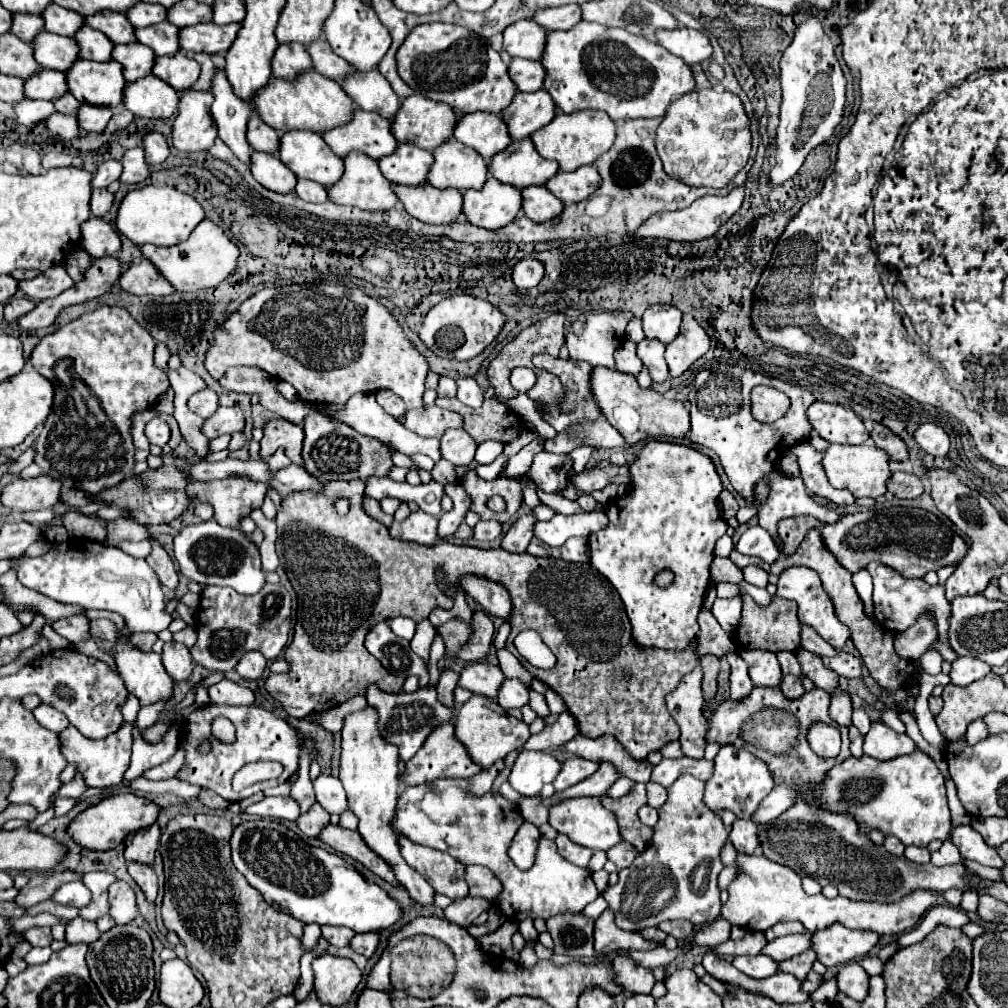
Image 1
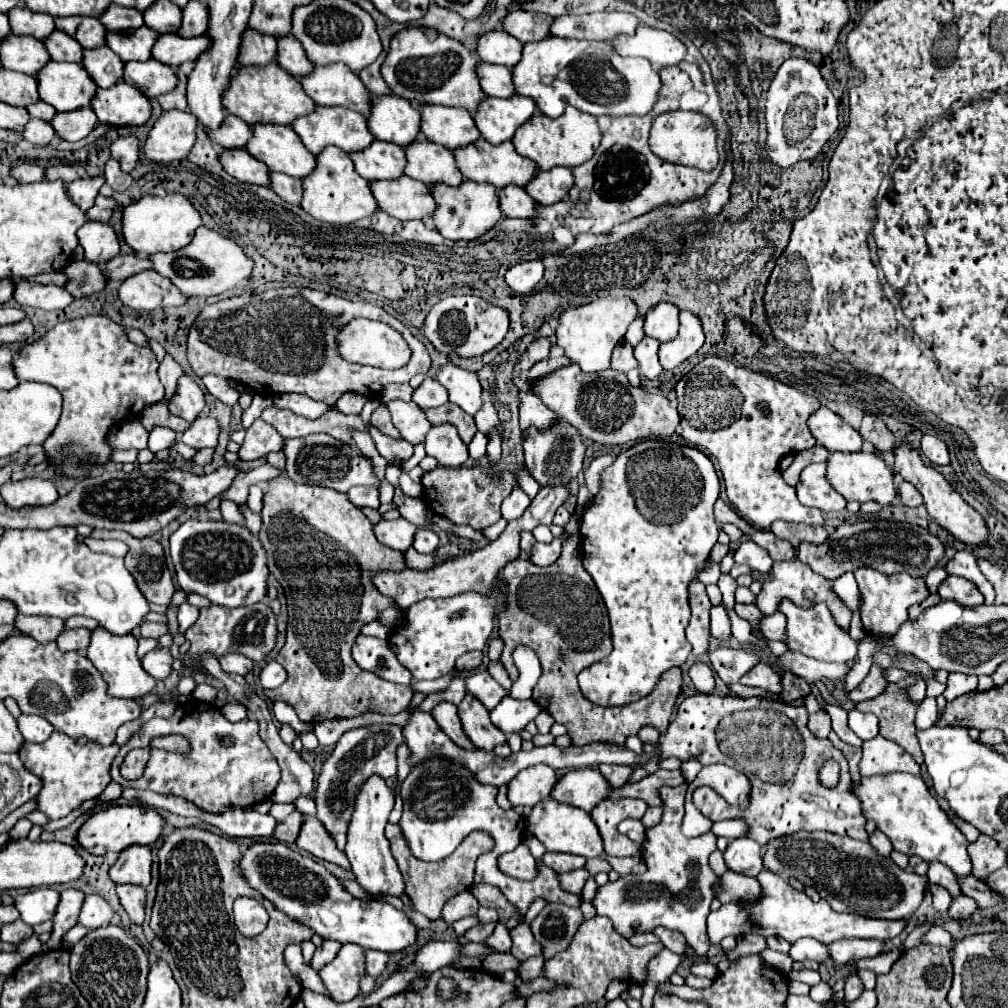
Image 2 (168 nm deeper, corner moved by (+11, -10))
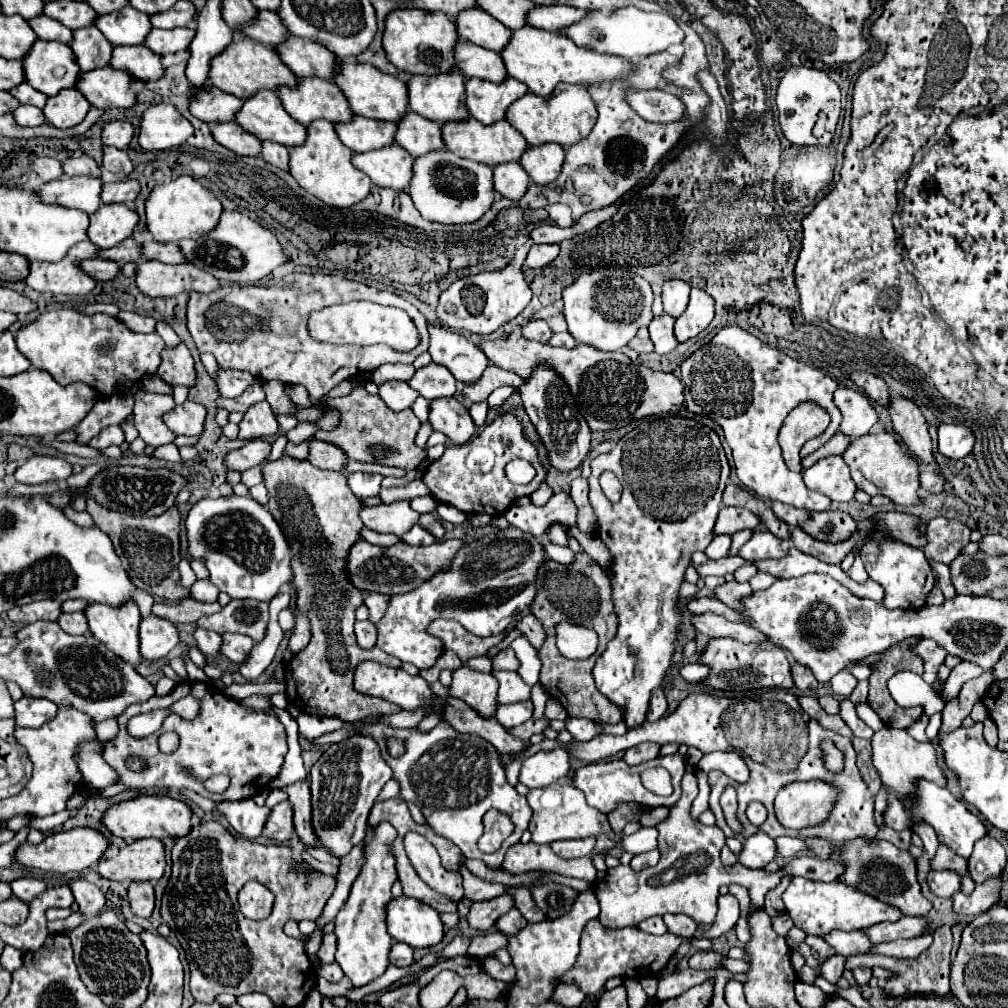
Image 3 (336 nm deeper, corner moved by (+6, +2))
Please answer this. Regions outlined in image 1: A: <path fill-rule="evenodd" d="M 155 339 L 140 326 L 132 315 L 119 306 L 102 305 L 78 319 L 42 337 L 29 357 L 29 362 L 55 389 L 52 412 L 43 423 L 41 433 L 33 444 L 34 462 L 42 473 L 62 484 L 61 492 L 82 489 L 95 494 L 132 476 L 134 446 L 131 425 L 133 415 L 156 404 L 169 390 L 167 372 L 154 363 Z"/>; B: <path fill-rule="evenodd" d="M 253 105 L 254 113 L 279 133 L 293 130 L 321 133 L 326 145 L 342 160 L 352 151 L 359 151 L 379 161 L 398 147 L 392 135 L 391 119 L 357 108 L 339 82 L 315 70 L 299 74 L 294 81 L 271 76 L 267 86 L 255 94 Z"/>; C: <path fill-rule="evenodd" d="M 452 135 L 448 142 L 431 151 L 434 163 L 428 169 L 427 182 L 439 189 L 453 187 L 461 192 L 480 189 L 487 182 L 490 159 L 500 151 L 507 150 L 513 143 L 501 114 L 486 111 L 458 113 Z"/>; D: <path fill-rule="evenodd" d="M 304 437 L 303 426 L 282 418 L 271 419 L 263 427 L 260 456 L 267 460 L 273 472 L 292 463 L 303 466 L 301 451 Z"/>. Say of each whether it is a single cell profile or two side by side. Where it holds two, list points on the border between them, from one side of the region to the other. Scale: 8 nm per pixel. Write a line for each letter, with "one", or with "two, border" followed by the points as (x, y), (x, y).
A: one
B: two, border (357, 108), (346, 123), (334, 126), (321, 134)
C: two, border (453, 136), (463, 144), (470, 146), (488, 162)
D: two, border (266, 459), (280, 447), (292, 462)

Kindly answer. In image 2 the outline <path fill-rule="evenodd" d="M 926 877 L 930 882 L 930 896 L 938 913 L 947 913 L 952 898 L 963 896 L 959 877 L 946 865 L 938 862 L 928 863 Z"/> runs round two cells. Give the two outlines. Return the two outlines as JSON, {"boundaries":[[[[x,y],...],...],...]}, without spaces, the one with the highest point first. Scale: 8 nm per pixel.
{"boundaries":[[[[938,862],[928,863],[926,877],[929,878],[930,884],[940,885],[949,891],[952,898],[963,896],[963,891],[959,882],[959,877],[946,865]]],[[[930,884],[930,896],[933,904],[938,913],[947,913],[950,908],[952,896],[949,891],[945,888],[940,887],[940,885]]]]}

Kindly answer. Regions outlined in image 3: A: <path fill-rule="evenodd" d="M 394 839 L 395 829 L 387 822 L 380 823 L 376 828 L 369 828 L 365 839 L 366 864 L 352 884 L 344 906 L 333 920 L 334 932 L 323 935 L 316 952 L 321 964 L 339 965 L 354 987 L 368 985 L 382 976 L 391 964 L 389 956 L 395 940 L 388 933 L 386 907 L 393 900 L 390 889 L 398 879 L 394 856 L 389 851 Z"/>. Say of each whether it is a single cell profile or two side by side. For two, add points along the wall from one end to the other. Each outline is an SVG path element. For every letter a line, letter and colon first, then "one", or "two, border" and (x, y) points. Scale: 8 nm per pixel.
A: two, border (334, 932), (333, 935), (336, 939), (335, 962)

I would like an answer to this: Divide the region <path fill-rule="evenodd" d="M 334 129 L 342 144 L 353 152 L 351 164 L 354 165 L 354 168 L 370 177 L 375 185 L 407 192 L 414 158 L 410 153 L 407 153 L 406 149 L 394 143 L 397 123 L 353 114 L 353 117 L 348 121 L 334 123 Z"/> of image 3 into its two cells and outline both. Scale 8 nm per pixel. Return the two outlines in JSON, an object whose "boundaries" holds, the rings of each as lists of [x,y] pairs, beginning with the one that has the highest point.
{"boundaries":[[[[353,114],[348,121],[334,123],[334,129],[342,144],[352,152],[365,153],[394,144],[397,123]]],[[[397,143],[365,153],[353,152],[351,164],[380,187],[407,192],[414,158]]]]}

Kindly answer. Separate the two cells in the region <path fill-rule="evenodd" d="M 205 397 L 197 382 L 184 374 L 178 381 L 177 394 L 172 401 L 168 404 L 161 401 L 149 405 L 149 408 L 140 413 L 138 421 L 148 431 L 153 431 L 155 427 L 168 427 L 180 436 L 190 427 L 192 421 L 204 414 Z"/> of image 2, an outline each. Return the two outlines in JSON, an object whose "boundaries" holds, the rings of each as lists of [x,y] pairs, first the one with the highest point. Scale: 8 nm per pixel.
{"boundaries":[[[[184,374],[178,381],[177,394],[172,401],[169,401],[167,407],[172,415],[176,415],[176,417],[191,424],[197,417],[204,414],[205,397],[197,382]]],[[[163,401],[149,405],[149,408],[145,408],[144,412],[138,416],[138,421],[148,431],[153,431],[155,427],[168,427],[175,431],[177,436],[182,435],[190,427],[190,423],[187,423],[187,421],[184,421],[180,417],[176,417],[176,415],[172,415],[167,404]]]]}

